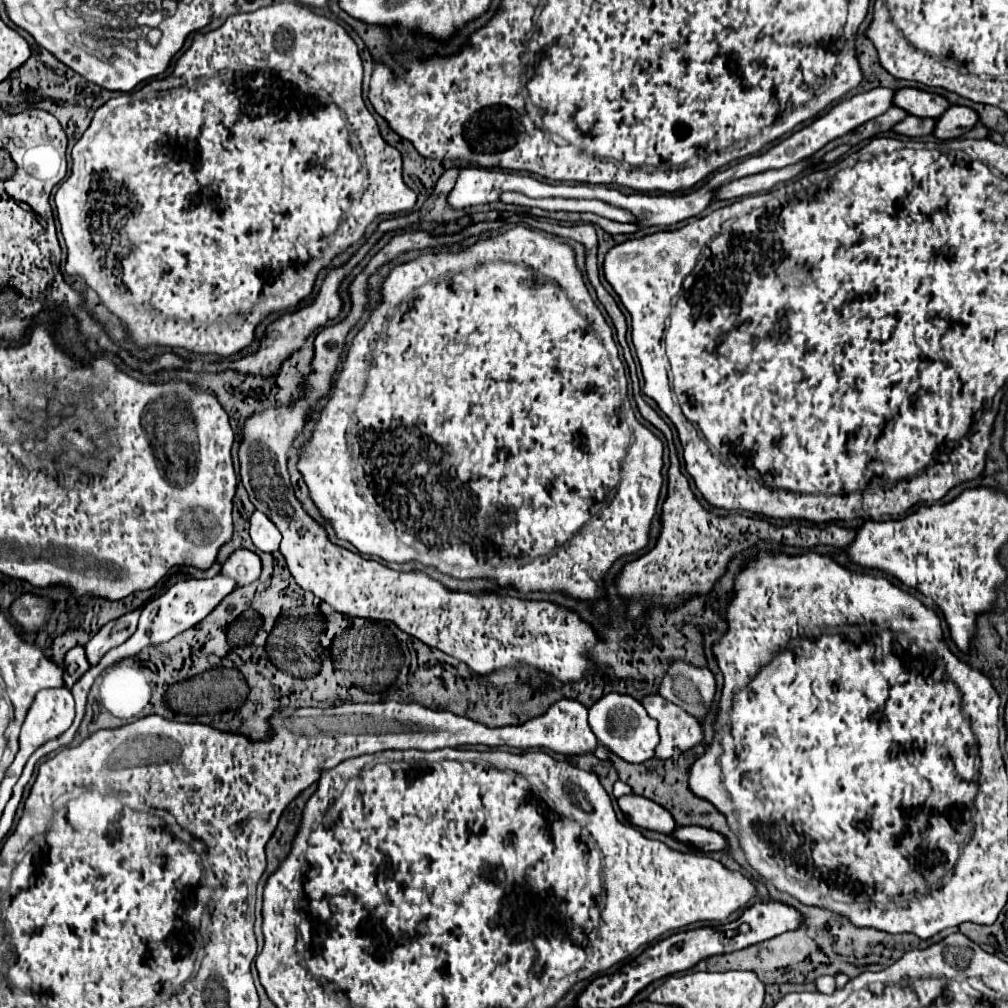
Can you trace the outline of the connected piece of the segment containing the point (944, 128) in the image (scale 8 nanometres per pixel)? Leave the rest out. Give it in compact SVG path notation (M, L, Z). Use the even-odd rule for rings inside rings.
M950 106L934 124L934 136L940 140L954 140L964 136L978 122L978 114L966 106Z

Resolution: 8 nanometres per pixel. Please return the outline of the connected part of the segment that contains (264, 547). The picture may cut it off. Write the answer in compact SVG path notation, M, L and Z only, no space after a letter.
M258 510L250 516L250 538L252 538L254 546L260 548L262 552L276 552L278 544L280 544L280 532Z

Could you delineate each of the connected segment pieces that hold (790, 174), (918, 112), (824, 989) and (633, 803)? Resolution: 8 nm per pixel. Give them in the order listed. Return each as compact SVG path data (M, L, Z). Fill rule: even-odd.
M798 162L798 166L788 166L784 170L770 170L770 172L764 172L764 174L754 174L754 176L746 176L746 178L740 178L740 180L732 180L730 184L716 190L716 198L712 198L712 202L736 200L736 198L742 198L742 196L758 194L758 192L768 192L774 186L778 186L780 182L792 180L794 176L804 172L806 168L808 168L806 162Z
M916 88L896 90L892 96L892 104L902 108L906 114L918 118L938 118L938 114L942 114L950 106L944 96L916 90Z
M820 976L820 978L816 978L816 990L822 992L822 994L832 994L836 990L834 978L832 976Z
M626 794L626 796L618 798L618 806L620 806L622 814L626 816L626 820L638 828L664 832L664 834L670 834L676 828L676 822L668 814L668 810L664 810L662 806L658 806L656 802L644 798L644 796Z

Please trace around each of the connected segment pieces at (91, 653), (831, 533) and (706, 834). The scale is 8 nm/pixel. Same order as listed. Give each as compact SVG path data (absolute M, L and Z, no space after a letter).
M134 610L130 614L124 614L122 618L118 620L112 620L108 624L104 624L92 638L90 642L84 646L86 648L86 658L88 662L94 666L100 662L100 658L104 656L104 652L124 644L134 632L136 632L136 626L138 626L138 616L140 616L140 610Z
M552 224L552 234L564 236L564 238L572 238L578 240L586 246L588 250L588 260L586 260L586 270L588 270L588 278L592 282L592 286L596 288L598 300L604 304L608 316L612 318L614 326L617 330L617 339L621 345L624 358L629 368L629 374L632 381L632 389L634 400L637 404L640 414L644 416L644 420L650 420L652 426L656 426L667 441L669 448L670 460L672 464L668 469L670 476L670 484L668 484L668 498L662 506L662 532L658 536L656 546L644 554L642 558L626 564L626 568L622 570L620 578L618 578L618 590L622 596L628 598L630 608L628 614L632 618L642 616L644 610L652 604L662 604L662 606L672 606L676 608L678 604L684 602L684 598L694 596L694 594L708 594L714 586L714 582L726 572L726 564L730 562L730 558L738 552L744 552L748 548L752 548L758 542L780 542L780 544L788 544L788 546L798 546L798 548L814 548L820 544L828 544L828 546L836 546L836 548L844 548L848 544L854 542L856 532L854 530L846 530L840 528L836 524L788 524L788 526L774 526L768 524L768 520L764 518L750 518L746 514L740 512L732 512L726 516L718 516L708 512L692 494L690 484L686 480L686 476L680 472L680 460L678 460L677 450L673 443L673 435L668 428L668 424L658 416L656 410L652 410L646 402L644 402L643 394L639 385L636 365L631 354L630 348L626 341L627 323L622 310L618 308L616 300L604 290L602 282L600 282L600 274L598 274L598 236L592 224L576 224L576 226L560 226L560 224Z
M680 826L670 834L678 842L686 842L696 846L702 852L716 852L726 848L726 838L716 834L714 830L702 828L702 826Z

